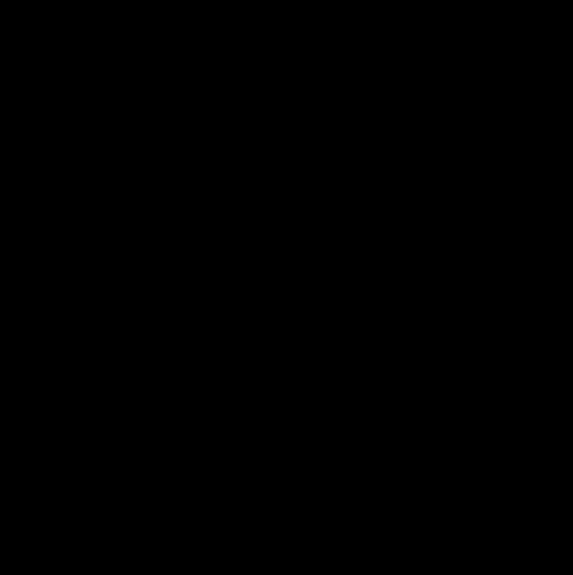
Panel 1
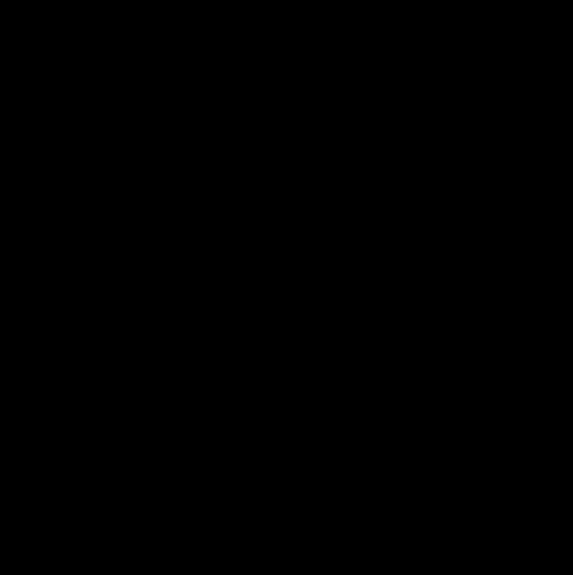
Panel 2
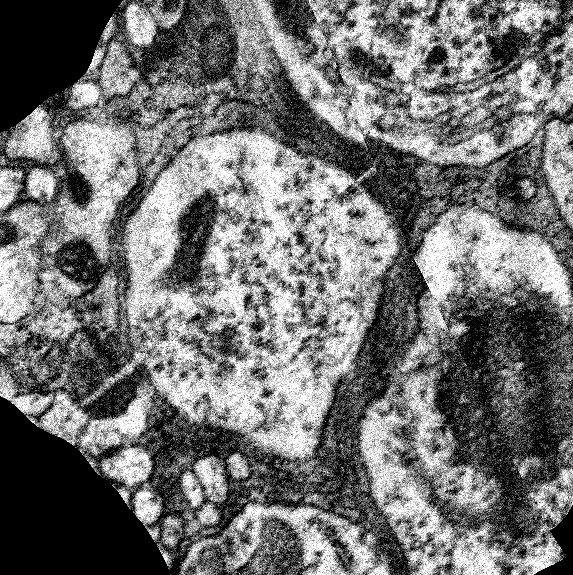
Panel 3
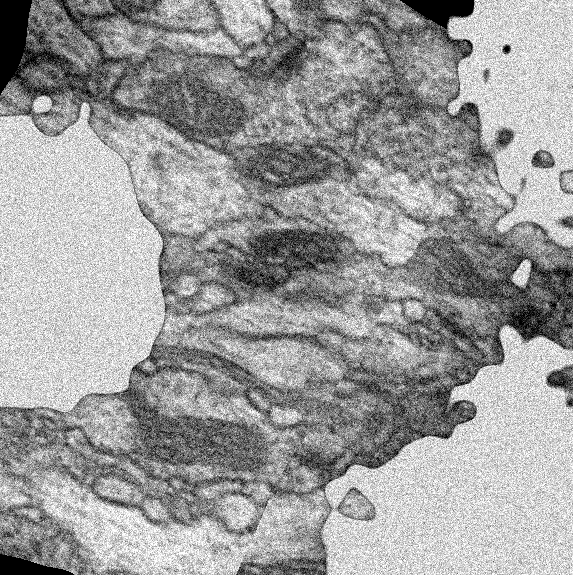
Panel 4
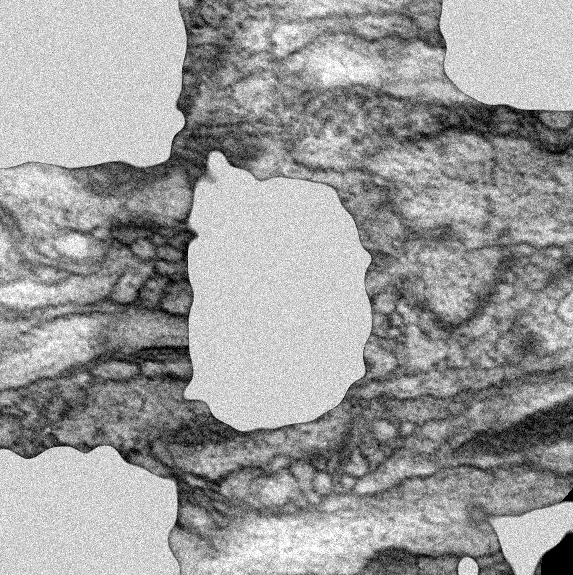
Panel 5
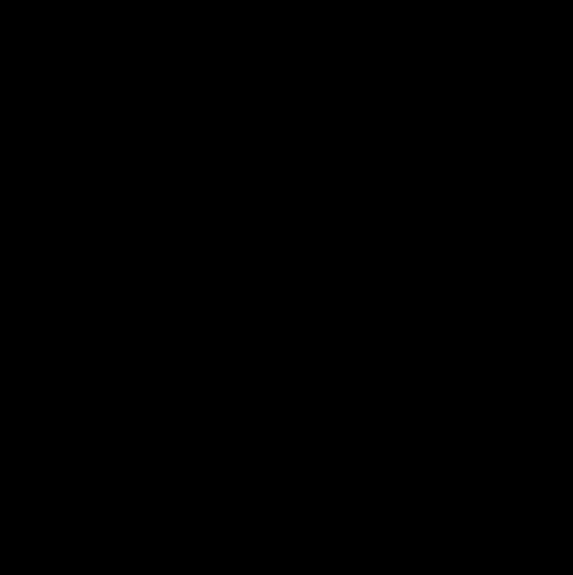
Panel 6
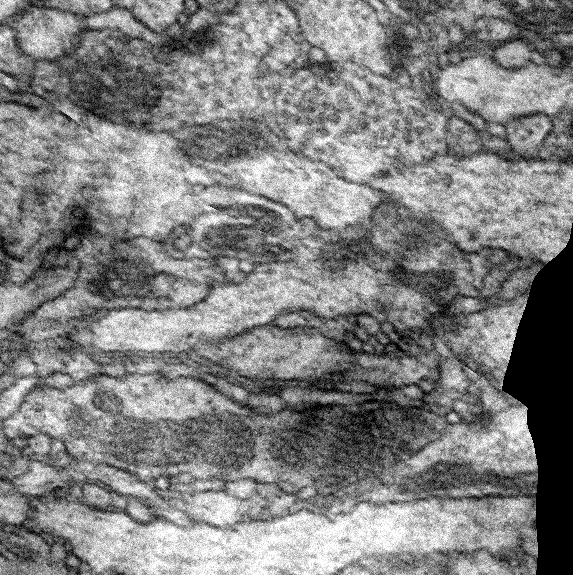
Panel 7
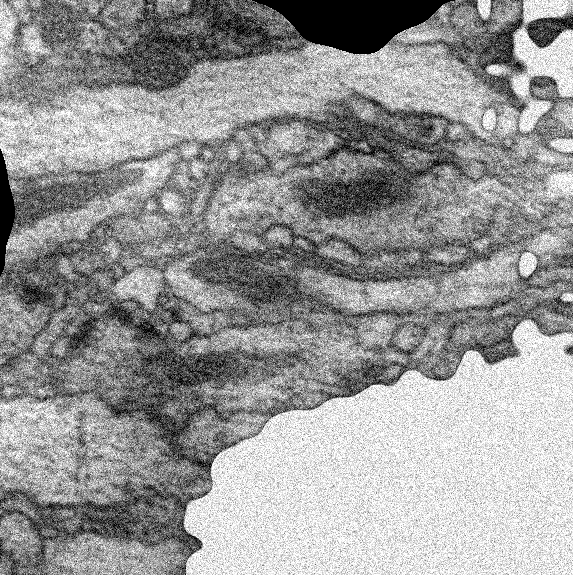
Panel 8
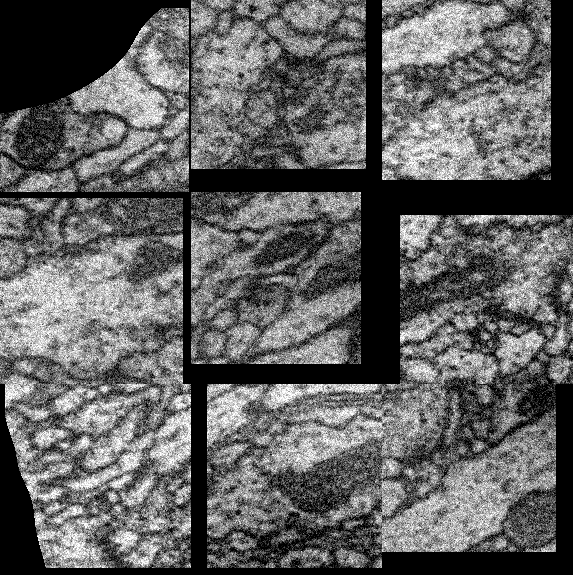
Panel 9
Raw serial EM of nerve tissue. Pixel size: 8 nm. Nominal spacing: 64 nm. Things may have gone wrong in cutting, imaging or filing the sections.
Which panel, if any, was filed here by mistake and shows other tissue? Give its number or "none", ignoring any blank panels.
3

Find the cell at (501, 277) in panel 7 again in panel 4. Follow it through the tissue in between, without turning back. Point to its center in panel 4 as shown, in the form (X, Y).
(552, 324)

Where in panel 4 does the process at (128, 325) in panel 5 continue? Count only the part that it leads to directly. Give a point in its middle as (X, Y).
(287, 363)

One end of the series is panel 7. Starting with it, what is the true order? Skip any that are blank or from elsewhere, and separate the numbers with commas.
7, 4, 9, 8, 5

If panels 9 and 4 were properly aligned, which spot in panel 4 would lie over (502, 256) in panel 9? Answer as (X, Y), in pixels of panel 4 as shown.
(480, 274)

